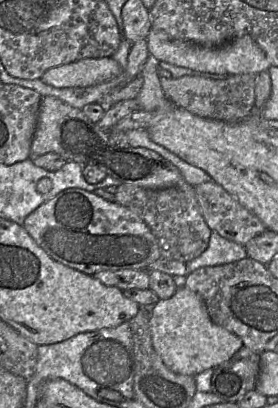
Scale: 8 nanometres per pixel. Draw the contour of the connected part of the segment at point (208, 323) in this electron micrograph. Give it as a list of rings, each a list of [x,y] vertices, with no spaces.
[[[184,285],[178,287],[172,297],[159,299],[152,306],[149,329],[153,347],[161,357],[163,363],[171,371],[183,375],[196,376],[204,370],[214,369],[231,359],[243,347],[241,338],[213,323],[202,298]]]

